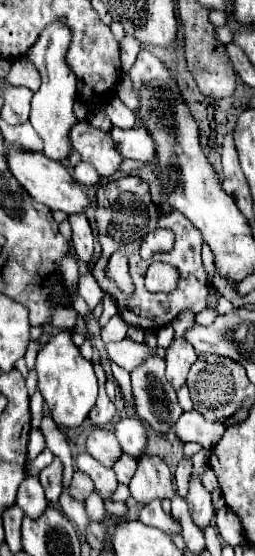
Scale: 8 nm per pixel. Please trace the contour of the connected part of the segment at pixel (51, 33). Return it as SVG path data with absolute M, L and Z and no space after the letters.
M57 19L41 31L37 43L27 53L27 59L35 65L35 69L41 75L41 87L33 95L29 121L31 121L31 125L35 125L35 131L41 135L41 139L45 143L43 153L47 153L47 157L53 161L65 161L71 155L67 133L69 133L71 125L78 122L73 113L73 103L77 97L77 77L71 71L71 67L67 65L67 49L71 45L71 35L73 35L71 27L67 23L63 23L61 19Z

